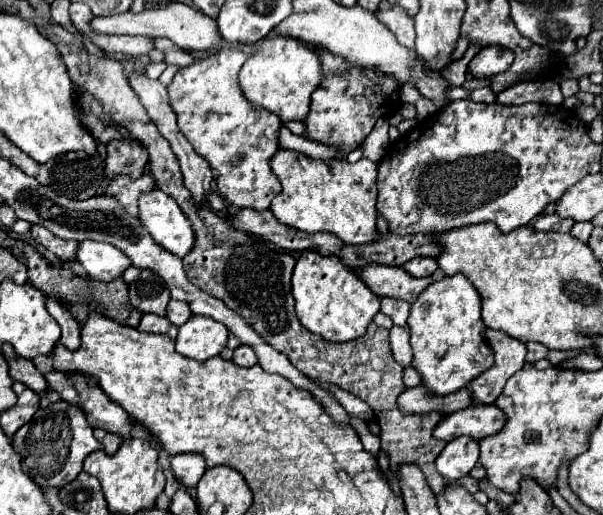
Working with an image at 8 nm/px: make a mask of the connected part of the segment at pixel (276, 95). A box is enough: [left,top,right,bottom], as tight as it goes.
[238,35,322,123]

